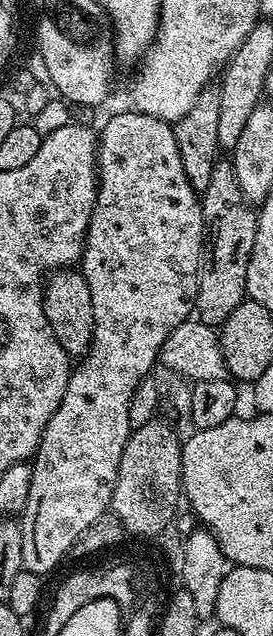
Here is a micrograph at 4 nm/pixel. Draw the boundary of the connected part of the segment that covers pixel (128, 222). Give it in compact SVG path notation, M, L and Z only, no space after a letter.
M128 108L120 114L115 114L100 129L97 134L97 153L95 165L99 176L99 191L95 197L95 207L87 225L87 238L83 242L83 256L81 272L89 284L89 296L93 296L93 336L91 347L83 355L81 361L72 369L69 384L65 388L65 396L61 396L61 404L57 404L57 412L45 424L45 432L41 444L35 450L31 462L33 484L29 488L29 500L25 504L21 515L23 535L21 536L21 556L23 568L34 574L50 575L50 570L59 566L59 561L70 555L73 544L97 516L108 513L113 488L117 480L117 472L121 464L121 452L125 452L125 444L133 427L129 424L129 400L133 400L133 392L137 392L137 384L141 379L156 369L159 361L159 349L165 344L169 332L177 328L182 322L188 321L195 314L195 301L199 291L199 264L205 253L205 223L203 221L203 204L200 195L189 184L189 176L185 176L185 167L181 165L181 152L177 152L177 136L174 125L157 116L143 114L140 110Z

